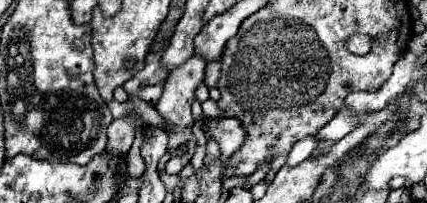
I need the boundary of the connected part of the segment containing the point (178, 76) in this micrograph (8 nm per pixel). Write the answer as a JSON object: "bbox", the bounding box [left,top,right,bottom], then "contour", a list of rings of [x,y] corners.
{"bbox":[156,55,206,153],"contour":[[[194,55],[194,57],[190,57],[184,65],[176,67],[174,71],[168,73],[168,79],[166,79],[166,85],[164,85],[164,93],[162,93],[160,101],[156,103],[158,113],[162,115],[162,119],[164,119],[166,125],[168,125],[168,129],[166,129],[168,137],[170,137],[170,139],[168,139],[168,149],[176,149],[176,147],[180,147],[180,145],[188,145],[190,153],[196,149],[196,137],[194,137],[194,133],[192,133],[194,119],[192,119],[190,105],[192,105],[192,101],[196,99],[196,97],[194,97],[196,87],[204,81],[204,67],[206,67],[204,59],[200,59],[198,55]]]}

